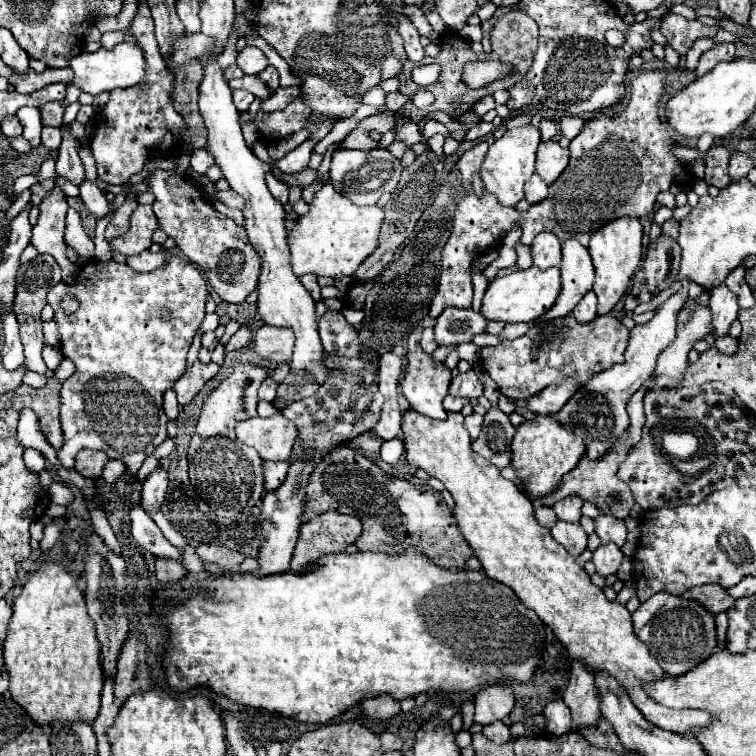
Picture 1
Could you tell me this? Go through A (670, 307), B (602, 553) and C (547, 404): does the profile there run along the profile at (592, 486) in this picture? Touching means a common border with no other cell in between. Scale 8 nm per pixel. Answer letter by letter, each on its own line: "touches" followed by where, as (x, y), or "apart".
A: touches (622, 434)
B: apart
C: apart

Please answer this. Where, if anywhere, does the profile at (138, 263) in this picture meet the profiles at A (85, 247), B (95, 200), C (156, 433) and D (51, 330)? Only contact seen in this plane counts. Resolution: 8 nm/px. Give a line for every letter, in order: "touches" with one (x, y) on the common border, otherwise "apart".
A: apart
B: apart
C: touches (147, 271)
D: apart

